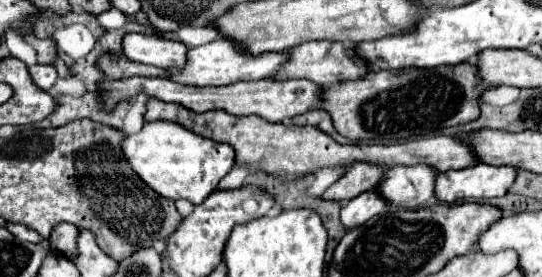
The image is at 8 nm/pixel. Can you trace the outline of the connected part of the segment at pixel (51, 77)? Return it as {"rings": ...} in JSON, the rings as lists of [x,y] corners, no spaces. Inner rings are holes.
{"rings":[[[31,65],[29,75],[31,75],[33,83],[43,91],[49,91],[57,79],[57,71],[51,65]]]}

